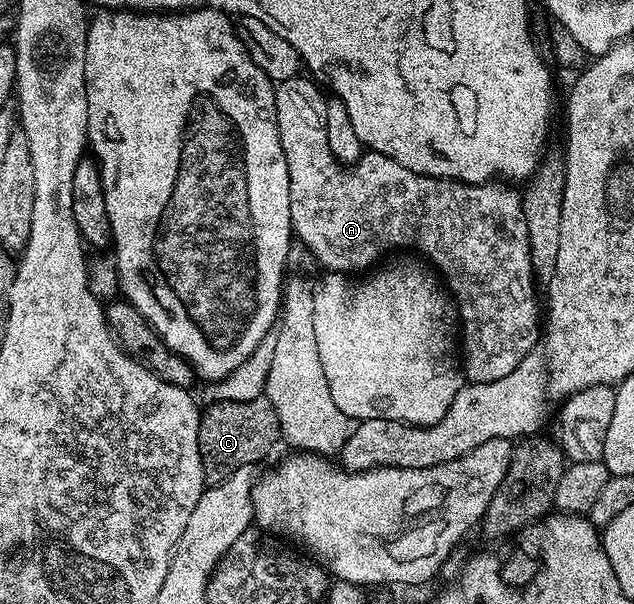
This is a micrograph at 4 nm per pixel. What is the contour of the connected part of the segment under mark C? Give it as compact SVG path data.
M221 400L211 404L209 409L201 412L199 422L199 454L205 471L205 483L209 486L223 483L240 467L260 465L260 460L281 440L279 418L269 400Z

